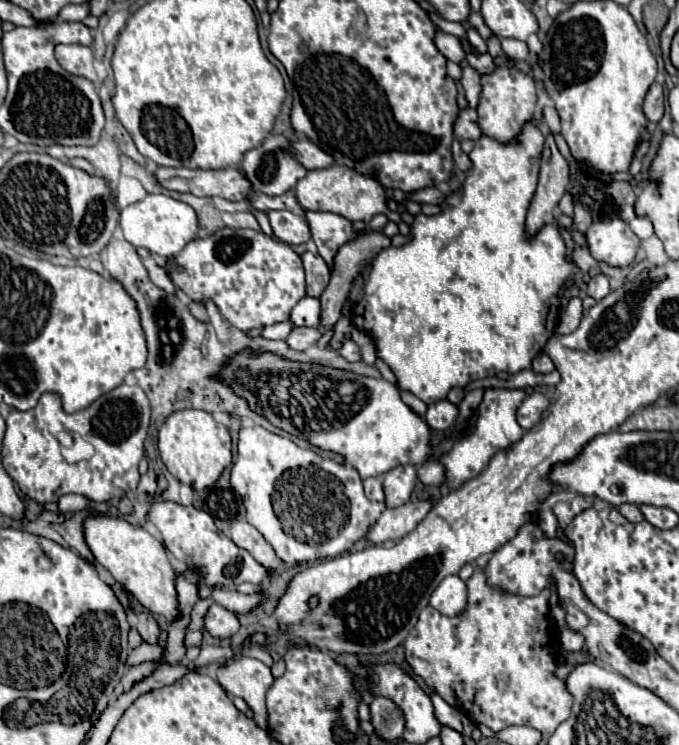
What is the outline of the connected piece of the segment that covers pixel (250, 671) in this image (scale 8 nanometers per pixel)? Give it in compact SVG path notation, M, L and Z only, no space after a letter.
M236 658L218 666L218 682L228 696L240 696L254 710L254 722L266 728L266 692L274 676L266 664L254 658Z

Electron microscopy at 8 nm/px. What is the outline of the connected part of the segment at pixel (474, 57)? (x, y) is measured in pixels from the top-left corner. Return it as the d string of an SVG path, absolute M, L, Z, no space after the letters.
M462 42L462 46L466 50L466 60L474 70L478 70L480 74L486 74L486 72L494 70L494 60L492 60L492 56L488 52L486 54L476 54L476 52L472 52L468 42Z

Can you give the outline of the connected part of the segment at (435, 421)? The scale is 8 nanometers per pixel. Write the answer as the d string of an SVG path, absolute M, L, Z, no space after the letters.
M438 400L438 402L428 404L428 410L424 414L426 422L436 432L448 430L454 424L456 416L458 416L458 406L452 404L452 402L448 402L448 400Z

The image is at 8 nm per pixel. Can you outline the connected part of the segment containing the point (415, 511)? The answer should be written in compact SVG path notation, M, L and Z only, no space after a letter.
M418 500L402 504L398 508L386 508L380 514L380 518L368 528L364 538L372 544L382 544L386 540L400 540L418 526L418 522L430 512L430 508L432 508L430 500Z

